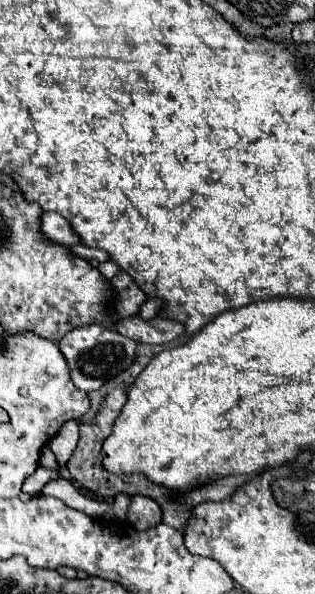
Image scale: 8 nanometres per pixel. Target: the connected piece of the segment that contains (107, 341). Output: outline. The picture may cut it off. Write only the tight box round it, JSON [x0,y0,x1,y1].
[58,323,136,391]

